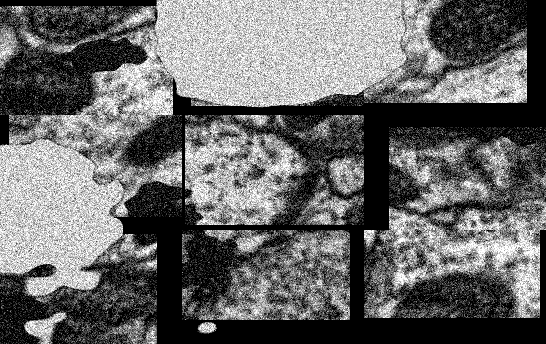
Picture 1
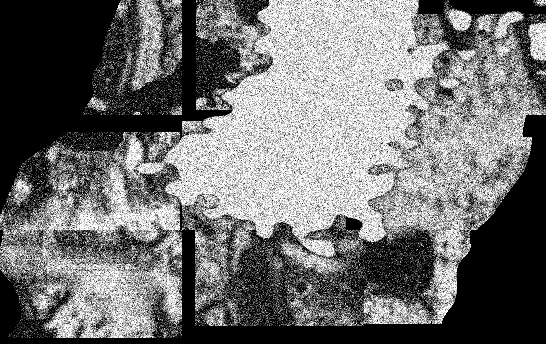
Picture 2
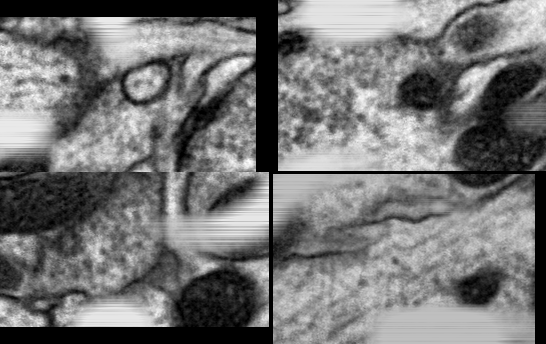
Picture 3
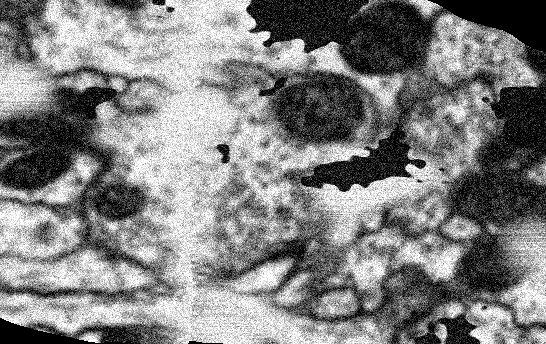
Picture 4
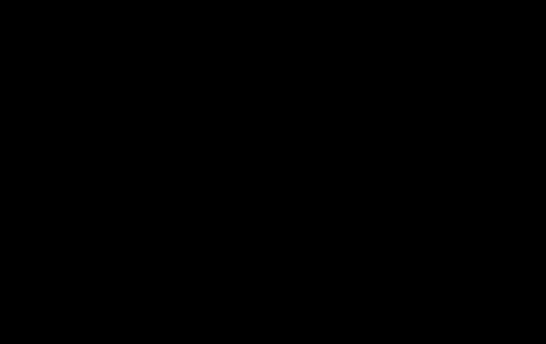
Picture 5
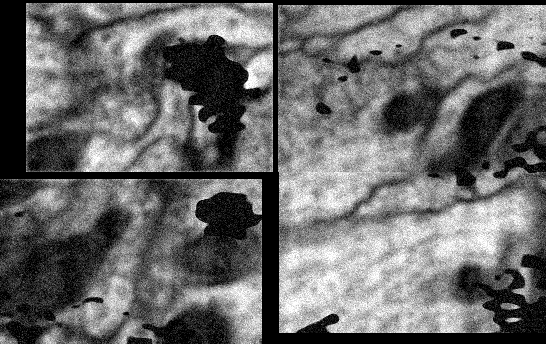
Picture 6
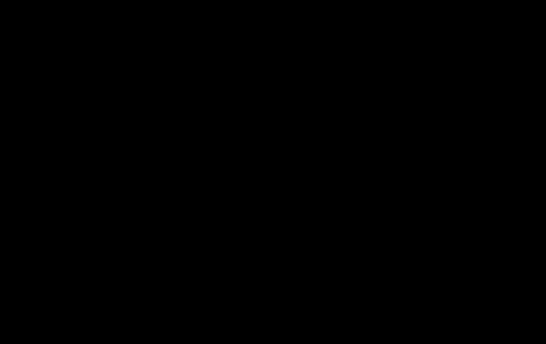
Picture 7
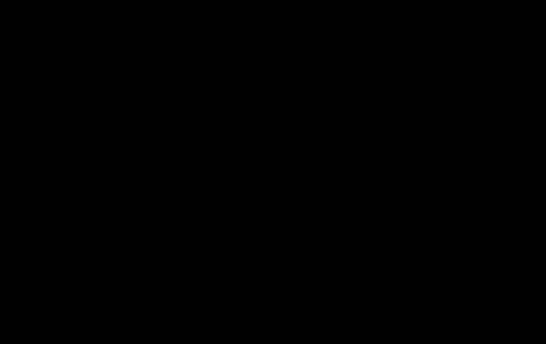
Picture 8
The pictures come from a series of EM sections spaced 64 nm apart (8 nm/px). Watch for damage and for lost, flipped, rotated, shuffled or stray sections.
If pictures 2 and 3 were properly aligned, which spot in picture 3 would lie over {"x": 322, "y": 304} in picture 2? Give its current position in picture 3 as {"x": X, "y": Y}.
{"x": 137, "y": 235}

